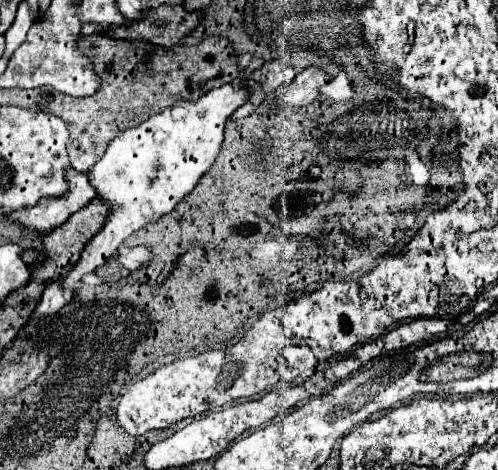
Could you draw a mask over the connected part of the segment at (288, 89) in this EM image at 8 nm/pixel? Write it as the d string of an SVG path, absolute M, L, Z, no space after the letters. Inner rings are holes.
M317 65L307 67L295 77L293 83L287 83L277 89L279 107L305 107L321 95L321 87L329 83L331 77Z

